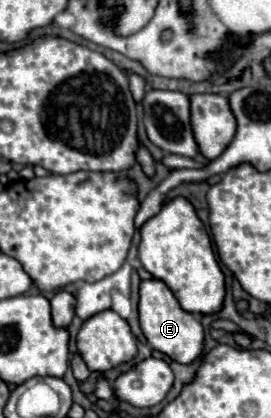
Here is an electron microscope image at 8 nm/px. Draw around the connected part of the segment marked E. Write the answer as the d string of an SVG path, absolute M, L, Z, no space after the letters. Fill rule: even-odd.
M158 279L142 281L140 285L140 327L148 345L178 363L192 363L204 349L204 327L200 319L180 307L174 293Z

